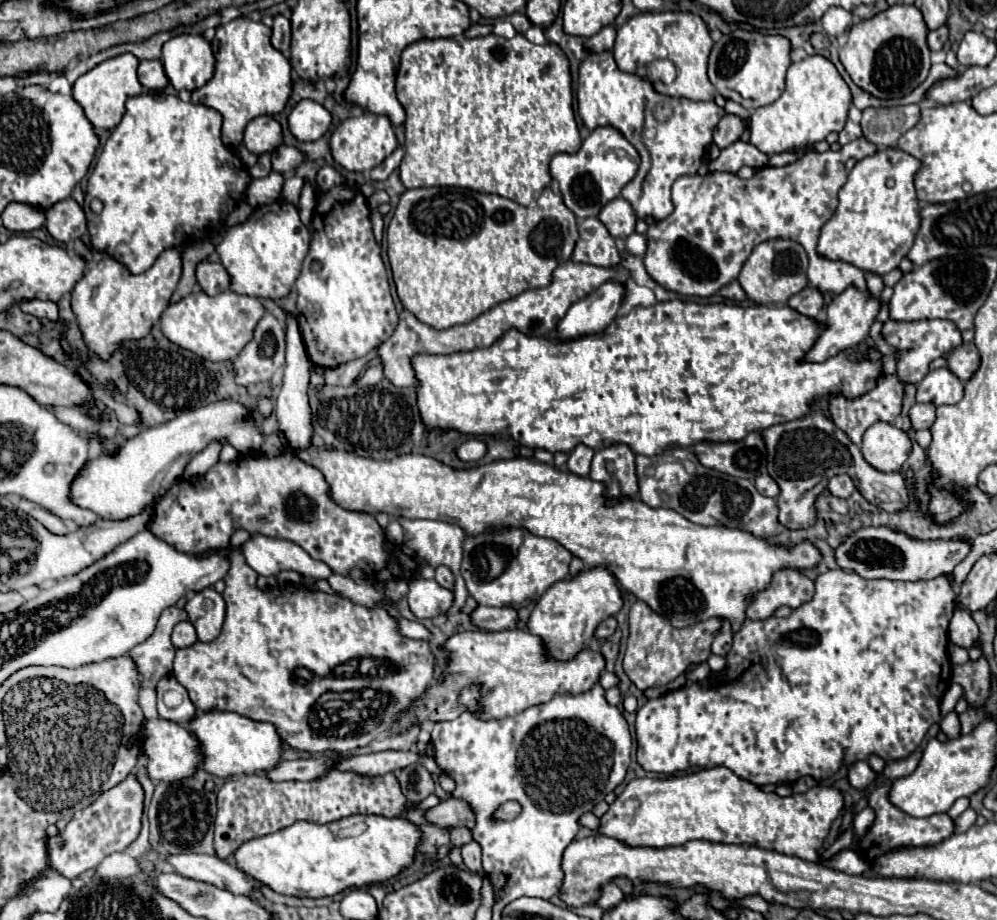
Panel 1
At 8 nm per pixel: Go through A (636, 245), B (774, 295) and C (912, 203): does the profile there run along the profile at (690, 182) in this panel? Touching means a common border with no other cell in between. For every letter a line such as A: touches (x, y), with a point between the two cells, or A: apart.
A: touches (645, 245)
B: touches (780, 238)
C: touches (825, 223)

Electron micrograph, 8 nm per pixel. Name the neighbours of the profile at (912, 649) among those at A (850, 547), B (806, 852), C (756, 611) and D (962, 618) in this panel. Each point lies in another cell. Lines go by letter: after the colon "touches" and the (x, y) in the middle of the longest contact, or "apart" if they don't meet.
A: touches (890, 578)
B: touches (731, 770)
C: touches (810, 598)
D: touches (949, 623)

